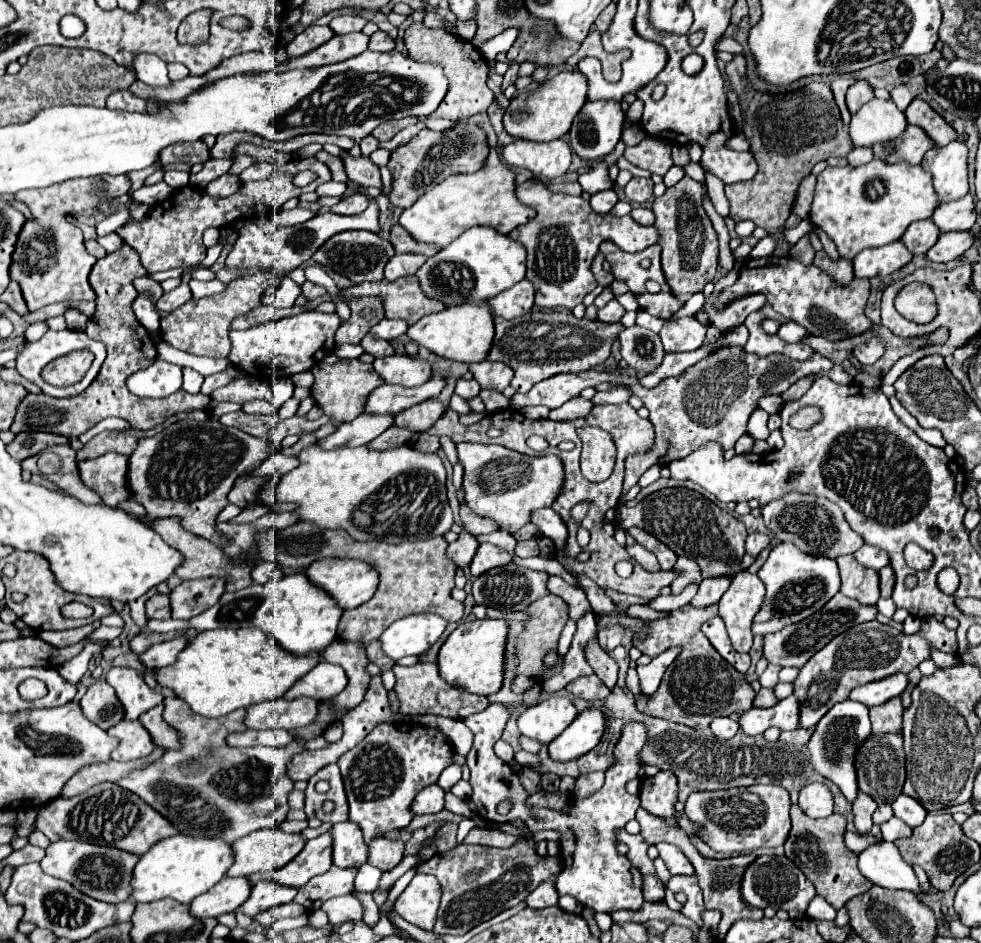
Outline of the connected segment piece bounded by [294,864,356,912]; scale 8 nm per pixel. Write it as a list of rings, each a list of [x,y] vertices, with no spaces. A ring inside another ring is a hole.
[[[332,864],[328,872],[314,876],[304,888],[300,888],[294,902],[302,904],[310,912],[318,910],[324,900],[340,894],[350,894],[354,888],[354,876],[354,868],[338,868]]]

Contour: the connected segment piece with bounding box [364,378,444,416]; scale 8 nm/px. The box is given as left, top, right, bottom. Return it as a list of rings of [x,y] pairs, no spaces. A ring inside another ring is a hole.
[[[430,378],[428,384],[422,384],[420,388],[396,388],[396,386],[384,384],[368,396],[364,412],[372,414],[372,416],[380,416],[380,414],[396,416],[404,408],[410,408],[424,400],[436,398],[442,388],[444,388],[442,378]]]

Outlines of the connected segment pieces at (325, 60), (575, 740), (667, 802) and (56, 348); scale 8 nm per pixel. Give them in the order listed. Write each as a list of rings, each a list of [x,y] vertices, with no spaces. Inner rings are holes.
[[[362,32],[354,34],[344,34],[344,36],[334,36],[320,48],[316,48],[312,54],[306,54],[304,58],[294,58],[290,62],[278,64],[274,70],[276,72],[288,72],[288,70],[306,70],[306,68],[318,68],[318,66],[328,66],[336,64],[348,58],[354,58],[362,54],[368,48],[368,36]]]
[[[590,708],[576,716],[564,736],[558,736],[548,744],[548,754],[556,762],[568,762],[590,752],[604,732],[604,716],[600,710]]]
[[[658,772],[656,776],[646,776],[642,778],[640,786],[640,800],[642,808],[654,816],[674,816],[674,804],[678,800],[678,782],[672,772]]]
[[[48,330],[48,332],[46,332],[46,334],[38,340],[38,342],[28,344],[28,348],[26,348],[26,350],[18,356],[16,370],[18,370],[20,374],[24,374],[30,382],[34,382],[36,386],[40,386],[44,394],[54,396],[54,398],[70,398],[70,396],[76,396],[76,394],[84,392],[84,390],[92,384],[92,380],[96,378],[96,374],[98,374],[98,370],[100,370],[100,366],[102,366],[104,358],[106,358],[106,348],[104,348],[104,344],[100,344],[100,342],[96,342],[96,340],[90,340],[84,332],[76,332],[76,330],[60,330],[60,332],[54,332],[54,330]],[[80,348],[88,348],[88,350],[94,354],[94,362],[92,362],[90,370],[86,372],[86,376],[84,376],[78,384],[68,386],[68,388],[54,388],[54,386],[46,384],[46,382],[40,378],[40,372],[42,372],[42,368],[44,368],[48,362],[52,362],[54,358],[64,356],[64,354],[68,354],[68,352],[72,352],[72,350],[80,350]]]

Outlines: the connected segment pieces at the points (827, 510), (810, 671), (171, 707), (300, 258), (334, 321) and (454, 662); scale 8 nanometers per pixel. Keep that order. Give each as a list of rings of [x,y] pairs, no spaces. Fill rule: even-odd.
[[[792,492],[780,500],[774,500],[772,504],[766,504],[764,522],[774,538],[778,538],[780,542],[794,542],[802,552],[812,556],[836,558],[840,554],[854,554],[864,544],[860,536],[852,532],[852,528],[844,520],[842,510],[836,504],[812,494]]]
[[[924,618],[920,632],[912,636],[878,620],[858,624],[848,632],[838,634],[806,662],[806,666],[794,680],[794,696],[800,702],[800,726],[814,728],[816,722],[828,712],[828,708],[832,708],[832,704],[840,700],[846,700],[850,690],[854,690],[856,686],[876,682],[898,672],[912,672],[922,660],[930,658],[932,648],[956,654],[954,630],[944,628],[944,624],[938,624],[934,618]]]
[[[164,698],[164,720],[180,732],[180,740],[184,740],[184,750],[174,752],[166,750],[164,756],[150,764],[148,768],[134,772],[134,776],[126,776],[118,784],[134,794],[138,794],[144,802],[148,802],[156,812],[160,812],[180,834],[190,836],[208,836],[208,838],[222,838],[228,844],[234,844],[238,838],[262,830],[262,828],[278,828],[288,814],[288,794],[294,788],[294,780],[288,776],[288,762],[292,756],[302,754],[306,748],[306,740],[296,736],[284,748],[228,748],[224,744],[226,736],[233,732],[243,732],[247,729],[244,724],[246,708],[230,712],[228,716],[220,718],[204,718],[188,708],[180,698]],[[208,748],[212,750],[210,758],[206,756]],[[182,760],[196,760],[194,766],[182,766]]]
[[[370,198],[369,206],[362,214],[353,216],[344,216],[334,214],[331,211],[322,213],[318,212],[316,216],[312,216],[310,220],[306,220],[304,224],[296,224],[296,226],[278,226],[278,228],[270,228],[264,230],[264,218],[252,218],[244,222],[244,228],[240,230],[240,236],[236,240],[236,246],[232,248],[232,252],[226,258],[226,268],[234,268],[238,272],[242,270],[250,270],[250,268],[258,268],[258,270],[268,270],[274,268],[280,274],[286,274],[298,266],[302,266],[304,262],[308,262],[314,252],[334,234],[340,234],[344,230],[372,230],[378,232],[378,206],[376,202]]]
[[[306,310],[278,322],[266,322],[248,330],[230,332],[232,352],[228,360],[246,374],[274,374],[292,376],[310,370],[328,352],[334,350],[334,332],[340,326],[338,314],[324,314],[318,310]]]
[[[474,620],[462,622],[442,644],[438,652],[438,672],[440,676],[470,694],[490,696],[502,686],[502,668],[504,668],[504,642],[508,626],[504,620]]]

